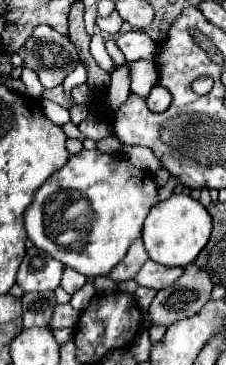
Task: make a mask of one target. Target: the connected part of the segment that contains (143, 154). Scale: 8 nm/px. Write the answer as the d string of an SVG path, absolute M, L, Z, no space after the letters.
M123 147L123 151L125 151L127 159L129 159L135 167L139 167L139 169L145 169L145 171L155 173L155 171L161 167L161 161L159 161L159 159L153 155L153 151L147 149L147 147Z

